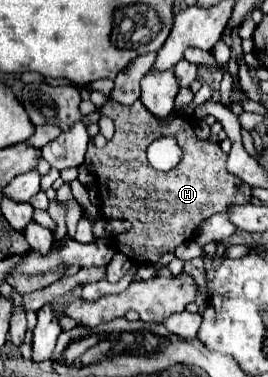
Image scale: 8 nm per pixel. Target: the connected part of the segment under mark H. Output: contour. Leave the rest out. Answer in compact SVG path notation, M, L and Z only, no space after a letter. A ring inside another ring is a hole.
M108 99L98 111L114 119L116 133L104 149L96 149L90 143L86 161L94 163L98 185L102 187L102 215L108 219L128 219L132 223L132 231L116 235L114 239L118 251L126 257L144 261L156 253L158 261L164 253L172 253L180 243L190 241L196 227L210 215L250 201L252 187L226 171L228 155L222 153L218 143L200 141L188 119L172 117L170 121L160 121L150 115L140 101L126 107ZM156 135L174 137L184 151L182 163L176 169L166 173L156 171L146 161L146 149Z

